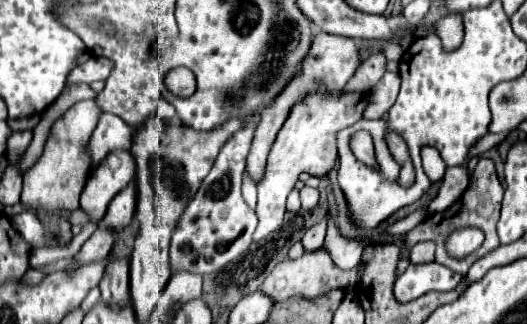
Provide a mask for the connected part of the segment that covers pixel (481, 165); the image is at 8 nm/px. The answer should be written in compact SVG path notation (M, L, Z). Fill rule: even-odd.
M480 158L476 168L474 168L474 180L472 184L468 186L468 190L460 196L460 200L448 208L446 212L440 212L440 214L434 214L434 216L428 216L422 224L418 224L414 230L408 232L406 240L410 246L414 246L416 242L420 240L434 240L436 242L436 262L452 268L454 272L460 272L460 274L466 274L468 272L468 266L474 262L476 256L484 256L488 254L490 250L494 250L500 242L498 242L498 234L496 234L496 222L498 222L498 216L500 216L500 202L502 202L502 194L504 194L504 188L496 176L496 168L494 168L494 162L490 158ZM462 228L478 228L484 232L484 242L482 246L472 252L470 256L464 256L464 258L454 258L446 252L446 240L452 232L456 230L462 230Z

